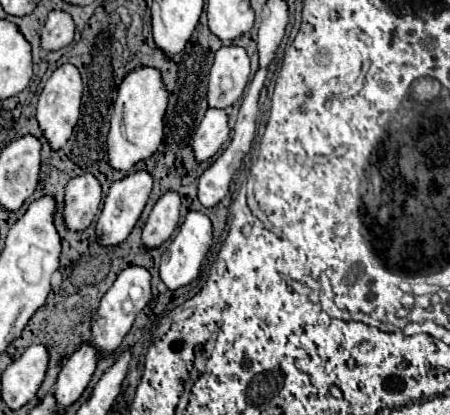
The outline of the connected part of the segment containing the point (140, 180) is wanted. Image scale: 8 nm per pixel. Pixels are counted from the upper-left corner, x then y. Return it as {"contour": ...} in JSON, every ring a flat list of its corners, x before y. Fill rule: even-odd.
{"contour":[[148,171,128,173,124,179,112,183,112,187,104,199,104,207,102,207,98,225,96,225,96,235,98,235,98,241,102,241,102,245,118,245,130,235,130,231,134,229,148,197,150,197,152,183,154,181,152,181,152,175]]}

